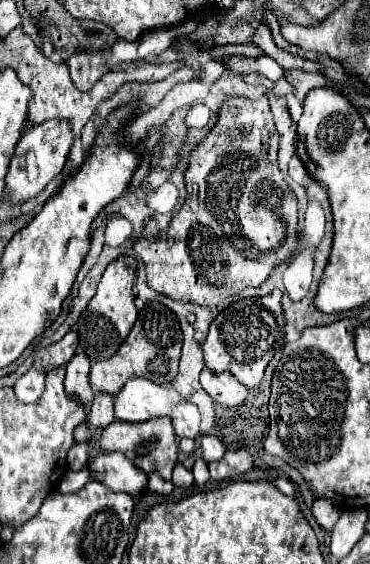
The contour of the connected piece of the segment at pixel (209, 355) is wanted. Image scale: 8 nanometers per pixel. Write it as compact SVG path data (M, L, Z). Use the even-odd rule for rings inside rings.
M274 290L262 298L244 298L230 304L218 318L212 322L208 338L204 342L204 360L206 366L214 372L230 370L240 384L254 388L260 384L268 362L274 358L274 352L284 344L284 318L282 318L282 292Z

